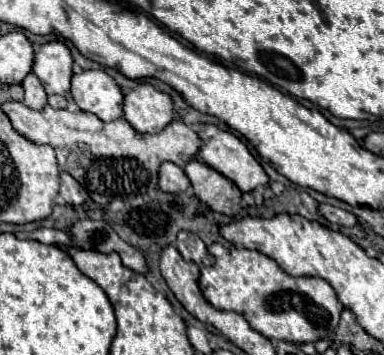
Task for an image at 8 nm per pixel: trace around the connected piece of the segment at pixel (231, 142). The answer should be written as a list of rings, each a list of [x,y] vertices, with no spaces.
[[[206,124],[202,130],[198,130],[198,136],[202,140],[202,146],[200,146],[198,154],[194,156],[198,162],[214,168],[216,172],[220,172],[222,176],[232,180],[242,192],[252,192],[256,186],[266,186],[268,184],[268,176],[262,170],[262,166],[254,160],[254,156],[246,148],[246,144],[240,138],[236,138],[232,132],[220,130],[214,124]]]

